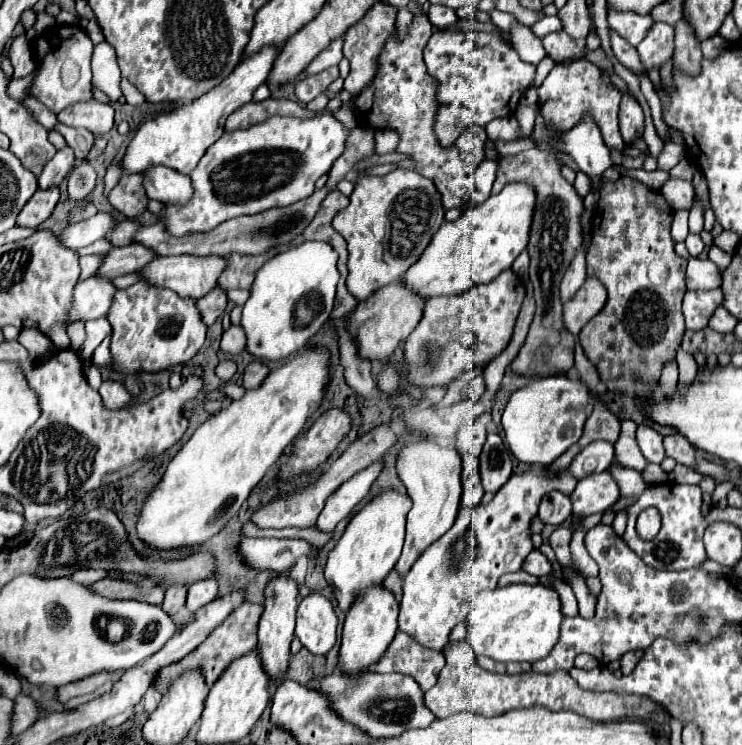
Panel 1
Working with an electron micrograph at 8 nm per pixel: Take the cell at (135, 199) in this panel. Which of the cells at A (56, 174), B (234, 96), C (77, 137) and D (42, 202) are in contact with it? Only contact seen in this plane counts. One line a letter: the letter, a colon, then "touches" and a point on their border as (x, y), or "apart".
A: apart
B: touches (133, 173)
C: apart
D: apart

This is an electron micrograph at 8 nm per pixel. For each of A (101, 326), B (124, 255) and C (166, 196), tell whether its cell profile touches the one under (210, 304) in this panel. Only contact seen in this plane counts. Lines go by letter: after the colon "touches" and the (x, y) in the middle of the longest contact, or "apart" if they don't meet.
A: apart
B: apart
C: apart

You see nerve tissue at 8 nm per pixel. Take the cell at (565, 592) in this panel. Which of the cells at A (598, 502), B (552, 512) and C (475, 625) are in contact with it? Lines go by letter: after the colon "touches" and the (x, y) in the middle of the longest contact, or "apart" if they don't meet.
A: apart
B: apart
C: touches (560, 601)

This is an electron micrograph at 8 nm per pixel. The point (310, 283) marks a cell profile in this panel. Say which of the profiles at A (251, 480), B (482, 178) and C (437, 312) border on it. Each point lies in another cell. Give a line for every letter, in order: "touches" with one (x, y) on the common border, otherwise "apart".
A: touches (295, 353)
B: apart
C: apart

